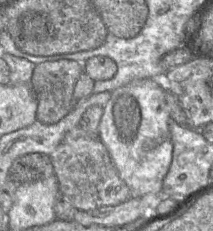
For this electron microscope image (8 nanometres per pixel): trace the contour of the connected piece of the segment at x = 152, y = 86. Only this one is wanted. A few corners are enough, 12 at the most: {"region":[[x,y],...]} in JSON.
{"region":[[162,81],[113,90],[99,139],[130,197],[160,193],[173,152]]}

